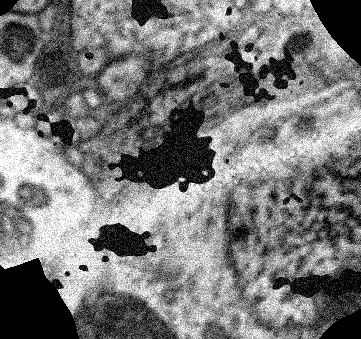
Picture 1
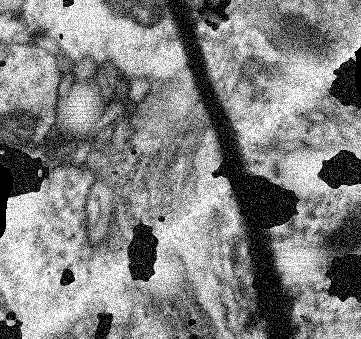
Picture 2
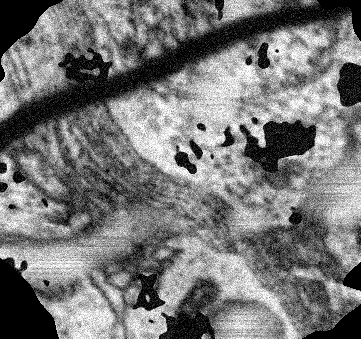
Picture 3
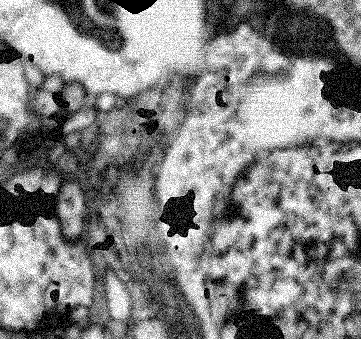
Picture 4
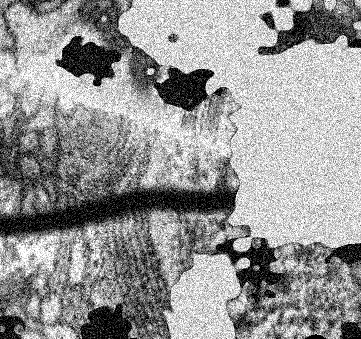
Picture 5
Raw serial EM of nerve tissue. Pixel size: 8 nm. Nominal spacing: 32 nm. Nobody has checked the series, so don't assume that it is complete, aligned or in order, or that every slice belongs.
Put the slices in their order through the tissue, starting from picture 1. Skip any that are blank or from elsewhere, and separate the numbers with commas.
1, 5, 4, 2, 3

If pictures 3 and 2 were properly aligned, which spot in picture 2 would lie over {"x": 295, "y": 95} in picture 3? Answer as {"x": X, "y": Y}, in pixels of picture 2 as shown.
{"x": 293, "y": 142}

